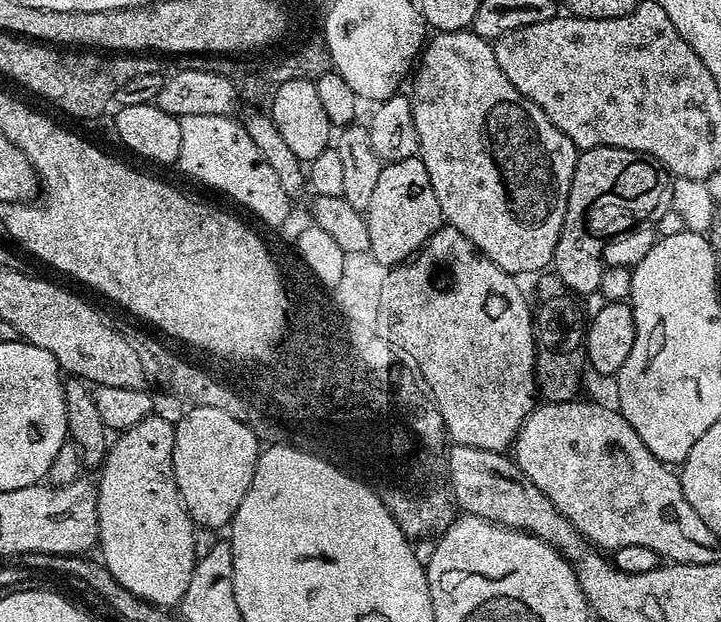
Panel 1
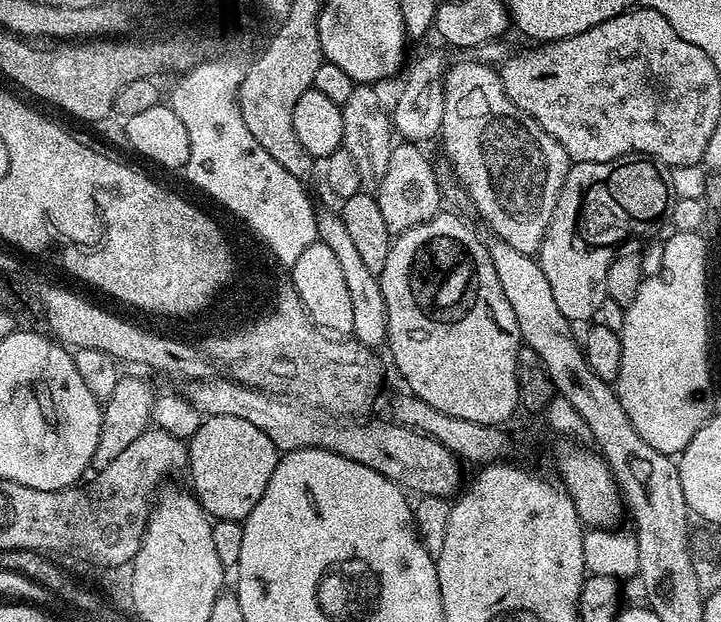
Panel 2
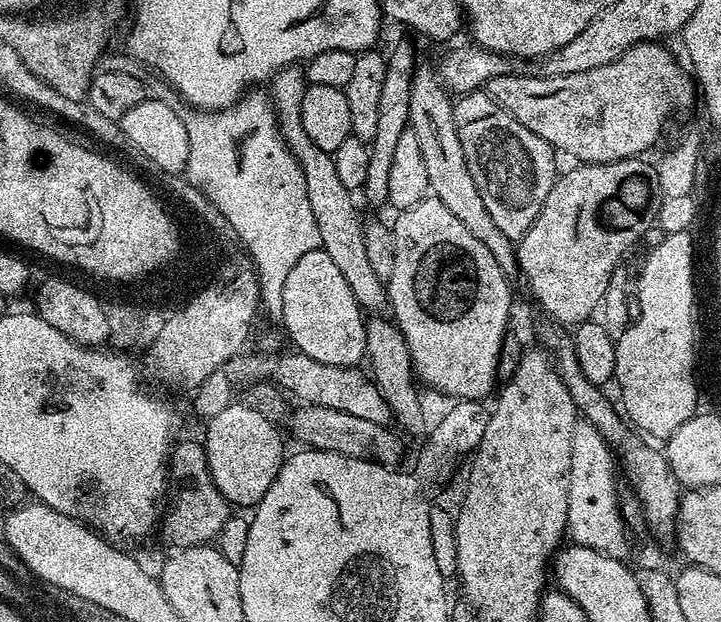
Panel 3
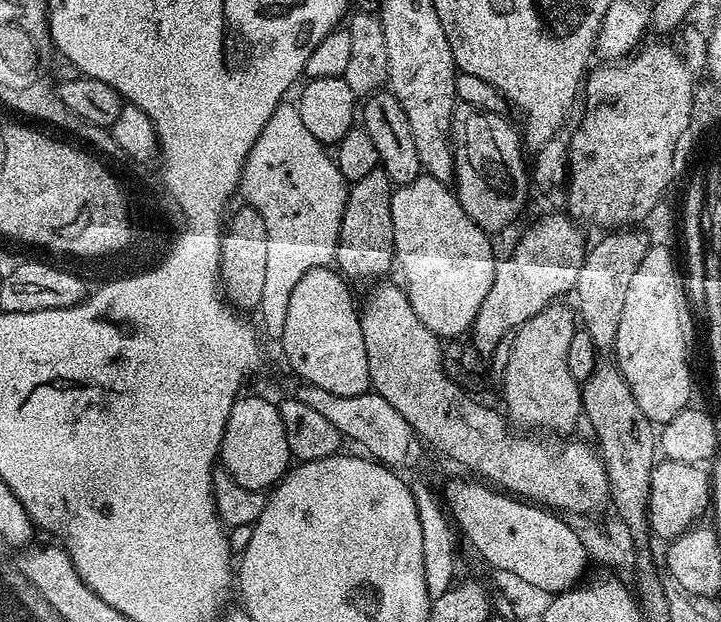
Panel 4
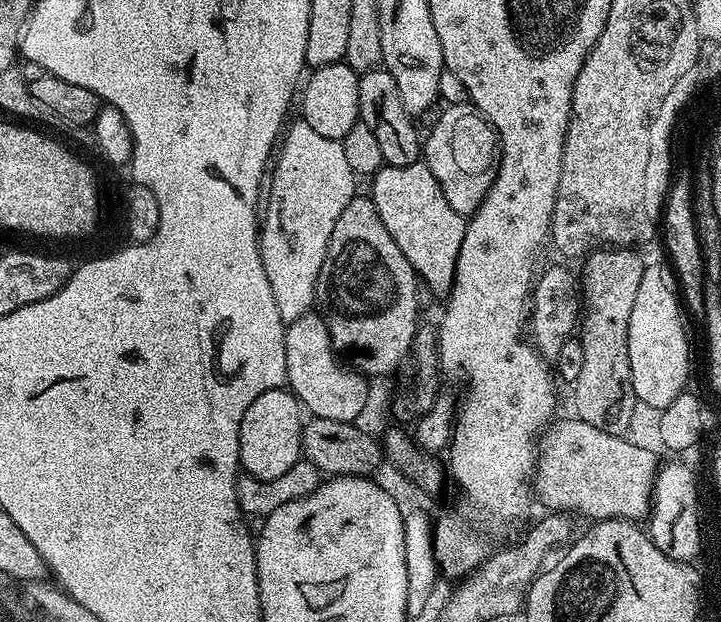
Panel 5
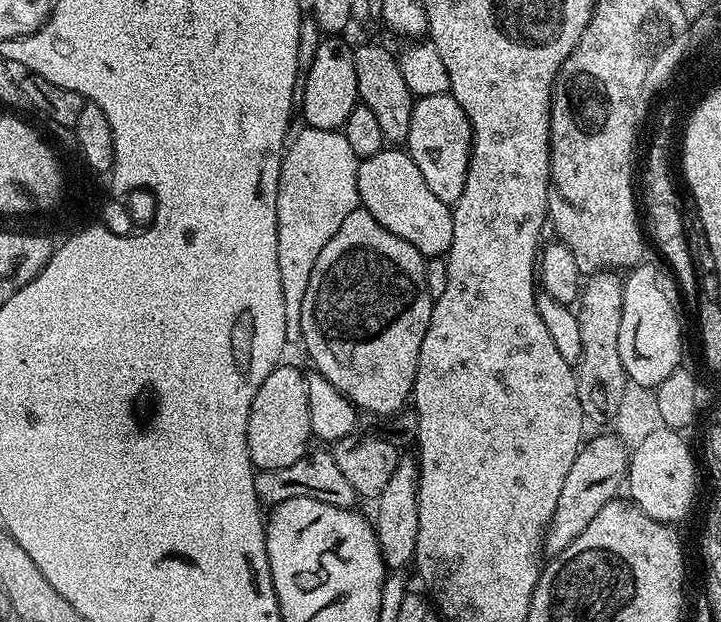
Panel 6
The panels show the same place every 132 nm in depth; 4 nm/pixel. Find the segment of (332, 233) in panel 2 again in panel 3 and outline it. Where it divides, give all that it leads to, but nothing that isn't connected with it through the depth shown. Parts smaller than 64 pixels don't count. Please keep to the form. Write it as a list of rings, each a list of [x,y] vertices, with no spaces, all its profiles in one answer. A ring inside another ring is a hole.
[[[382,318],[370,320],[366,326],[367,330],[367,358],[370,374],[379,386],[380,393],[386,398],[387,405],[390,406],[395,423],[406,430],[412,436],[423,437],[428,430],[428,421],[422,408],[422,402],[416,390],[416,378],[412,366],[411,356],[407,346],[405,346],[404,336],[400,329],[389,319]]]

